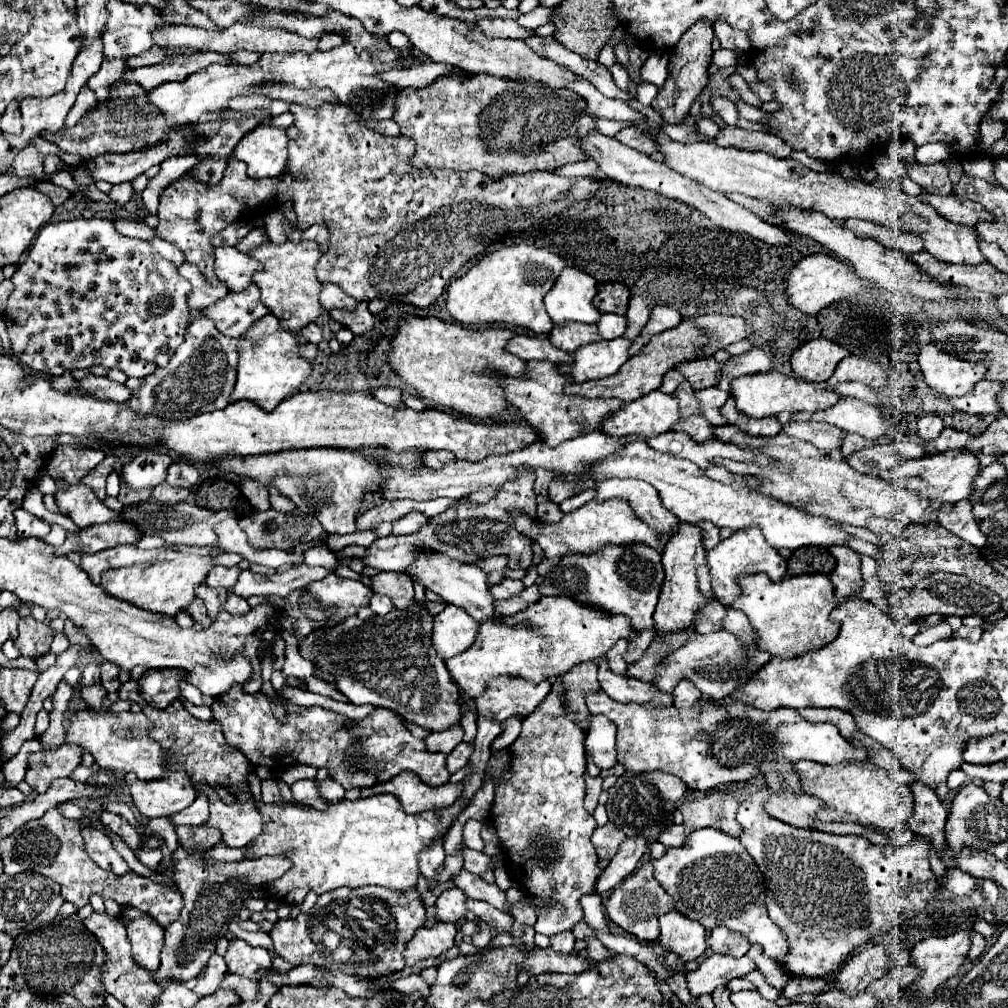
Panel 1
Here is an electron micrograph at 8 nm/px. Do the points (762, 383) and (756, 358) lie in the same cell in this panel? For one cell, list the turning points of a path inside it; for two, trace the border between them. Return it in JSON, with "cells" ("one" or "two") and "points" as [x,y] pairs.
{"cells":"two","points":[[731,393],[732,382],[734,380],[737,380],[738,378],[742,378],[742,376],[751,376],[752,374],[766,373],[778,370]]}

